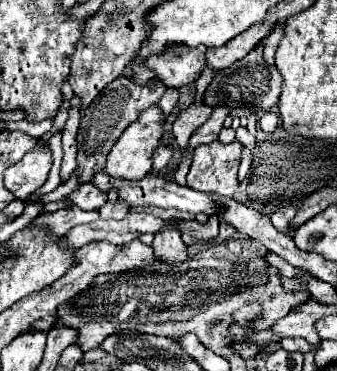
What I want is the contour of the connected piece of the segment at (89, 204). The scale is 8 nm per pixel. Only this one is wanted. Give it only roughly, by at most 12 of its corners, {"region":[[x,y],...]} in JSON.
{"region":[[91,183],[81,185],[69,199],[83,211],[97,211],[107,195]]}

